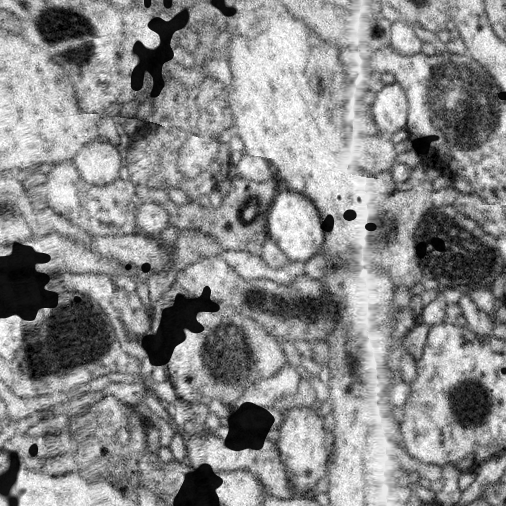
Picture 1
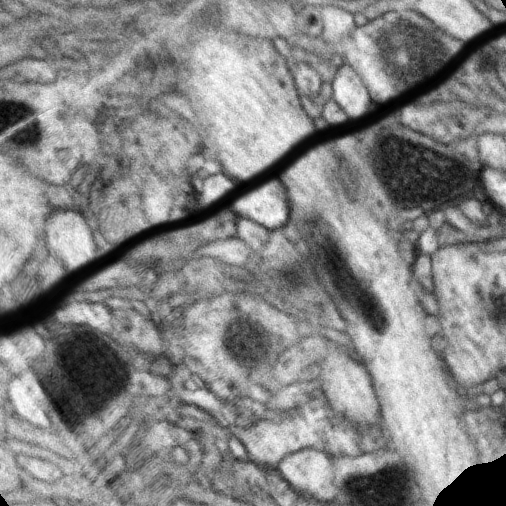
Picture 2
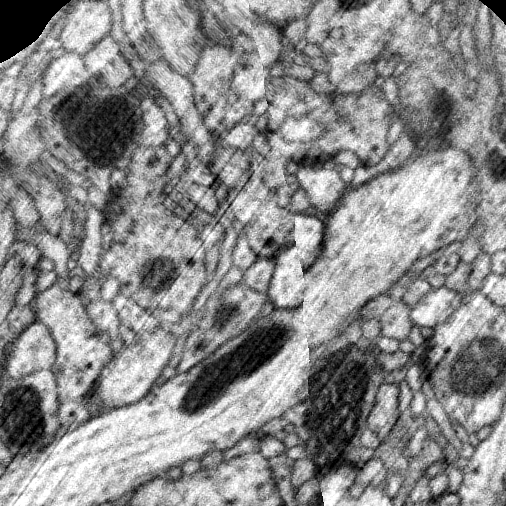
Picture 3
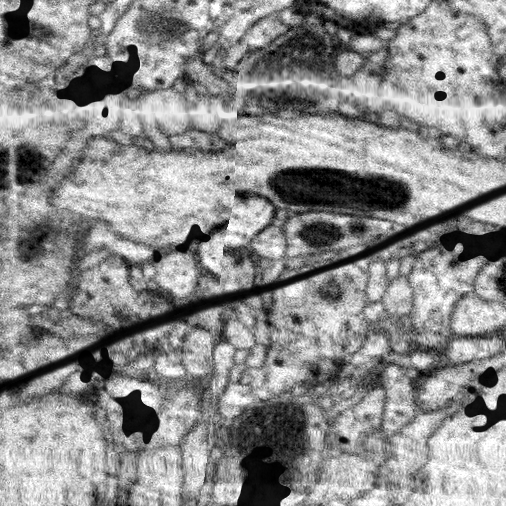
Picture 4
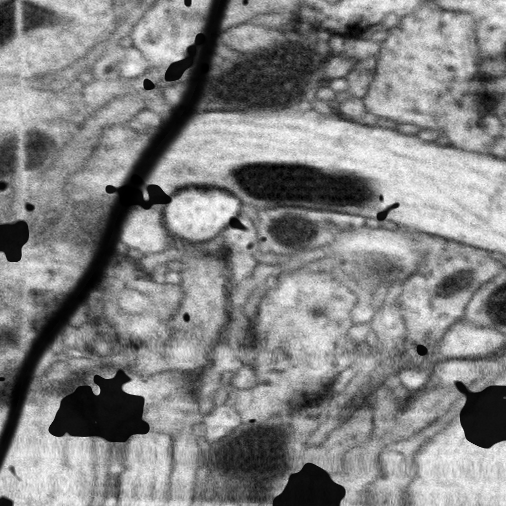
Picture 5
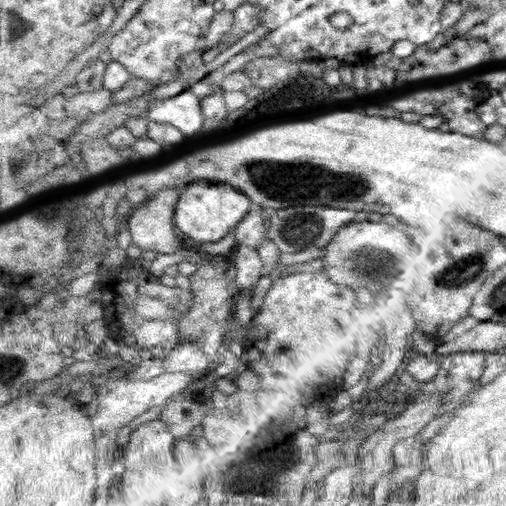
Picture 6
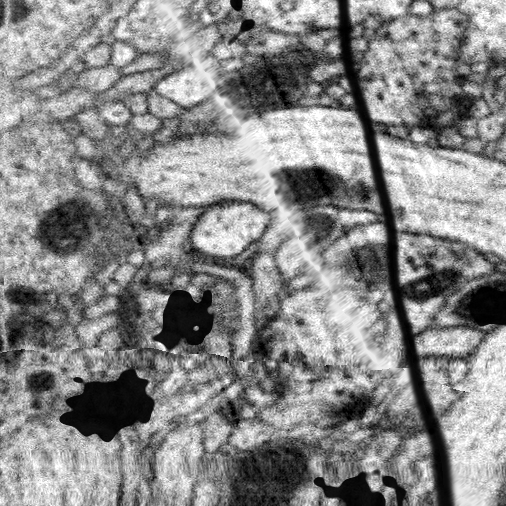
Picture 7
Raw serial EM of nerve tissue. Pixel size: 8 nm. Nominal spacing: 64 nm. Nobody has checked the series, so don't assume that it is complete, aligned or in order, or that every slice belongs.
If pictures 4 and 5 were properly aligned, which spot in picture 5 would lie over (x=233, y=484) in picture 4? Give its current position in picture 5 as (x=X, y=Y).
(x=221, y=503)

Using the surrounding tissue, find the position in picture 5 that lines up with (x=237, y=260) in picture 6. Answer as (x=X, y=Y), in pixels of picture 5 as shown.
(x=230, y=260)

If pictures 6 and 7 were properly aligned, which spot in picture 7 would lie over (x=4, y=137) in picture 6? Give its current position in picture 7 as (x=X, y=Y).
(x=3, y=117)

